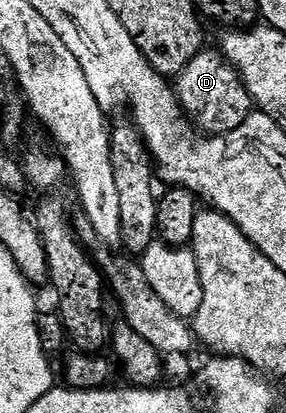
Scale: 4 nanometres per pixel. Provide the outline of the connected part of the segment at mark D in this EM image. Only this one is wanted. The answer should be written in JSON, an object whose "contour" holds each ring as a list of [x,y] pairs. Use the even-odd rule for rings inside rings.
{"contour":[[[202,49],[176,75],[175,89],[181,108],[191,119],[194,127],[200,128],[206,135],[230,134],[239,124],[243,124],[254,113],[253,97],[247,92],[237,69],[226,62],[216,49]]]}

